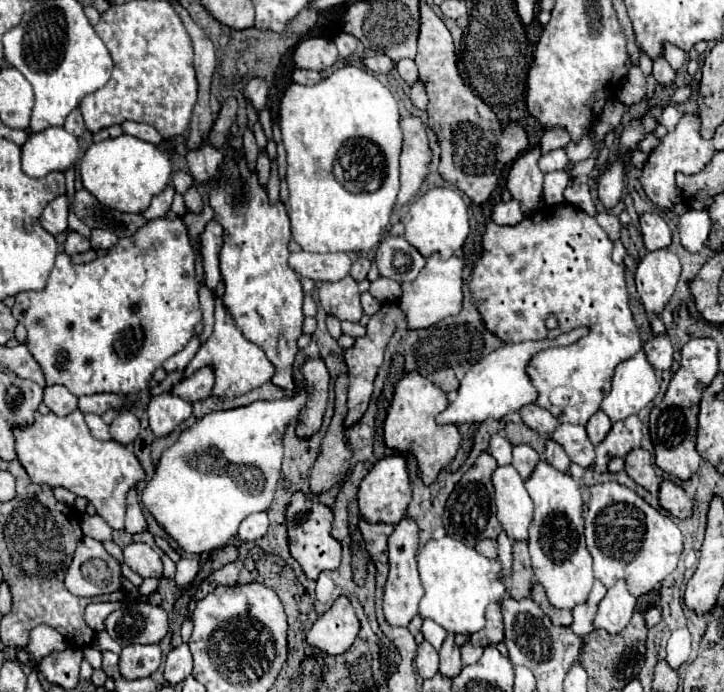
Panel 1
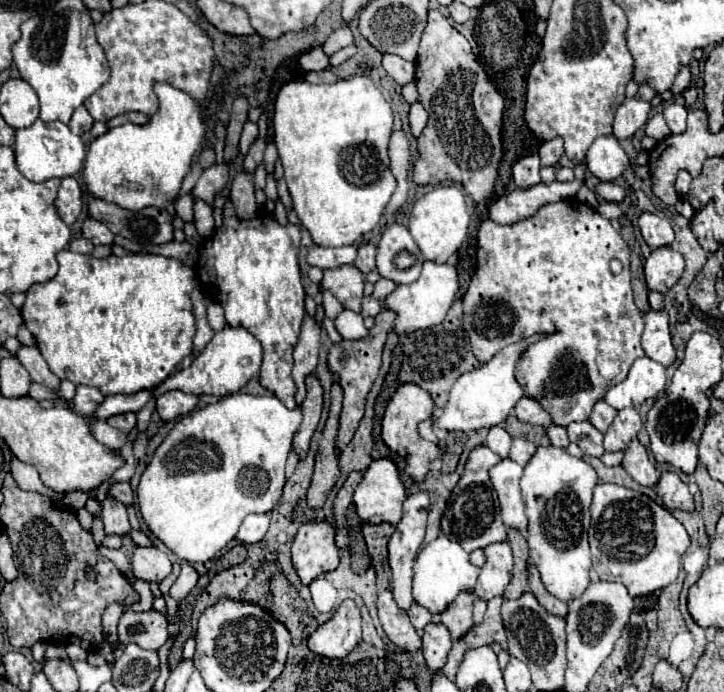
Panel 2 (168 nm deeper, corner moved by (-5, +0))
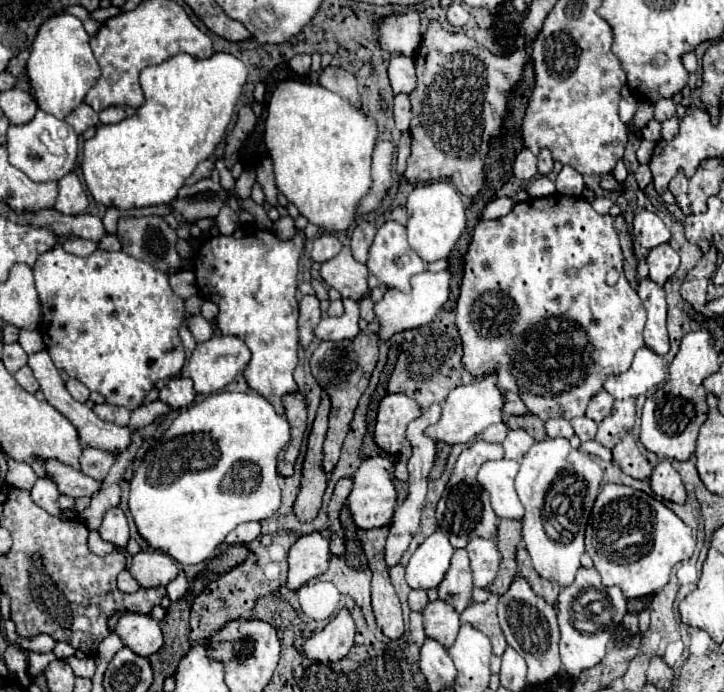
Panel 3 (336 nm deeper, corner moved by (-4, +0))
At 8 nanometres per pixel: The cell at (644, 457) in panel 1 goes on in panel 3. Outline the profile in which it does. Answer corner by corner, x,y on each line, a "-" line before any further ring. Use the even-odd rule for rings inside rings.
631,433
625,435
625,439
621,439
621,443
617,443
613,449
613,461
621,467
623,473
631,475
633,479
649,479
653,473
647,457
639,451
637,441

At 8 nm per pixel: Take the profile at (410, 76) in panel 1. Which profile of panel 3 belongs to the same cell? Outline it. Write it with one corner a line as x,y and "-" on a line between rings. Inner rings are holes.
399,93
399,95
395,97
393,115
395,115
395,125
397,125
399,131
409,129
409,121
411,121
411,117
413,117
413,113
411,113
411,103
409,103
409,95

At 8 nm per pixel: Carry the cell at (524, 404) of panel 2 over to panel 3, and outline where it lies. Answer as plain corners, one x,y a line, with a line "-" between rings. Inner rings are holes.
505,393
507,403
505,403
505,413
507,415
527,415
529,409
525,407
525,403
521,401
521,397
517,393

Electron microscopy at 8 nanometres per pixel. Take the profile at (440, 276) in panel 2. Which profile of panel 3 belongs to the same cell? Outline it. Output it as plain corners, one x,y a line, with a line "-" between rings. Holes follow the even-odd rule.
425,269
423,273
413,277
413,291
411,293
401,293
397,289
387,289
383,299
379,303
375,303
375,315
381,323
381,339
389,339
391,335
401,333
405,329
417,329
421,325
431,323
437,317
439,309
447,303
449,281
451,281
449,271
431,273
431,271

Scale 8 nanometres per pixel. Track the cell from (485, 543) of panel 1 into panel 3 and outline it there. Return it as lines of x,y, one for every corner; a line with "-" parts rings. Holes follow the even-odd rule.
457,549
451,567
441,581
441,587
437,587
439,601
449,603
457,613
463,613
473,603
473,577
471,577
471,563
465,549

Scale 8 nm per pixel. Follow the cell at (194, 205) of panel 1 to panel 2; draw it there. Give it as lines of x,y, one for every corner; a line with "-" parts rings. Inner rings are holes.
204,201
194,203
194,225
200,237
210,237
214,233
214,217
212,217
212,207
206,205

